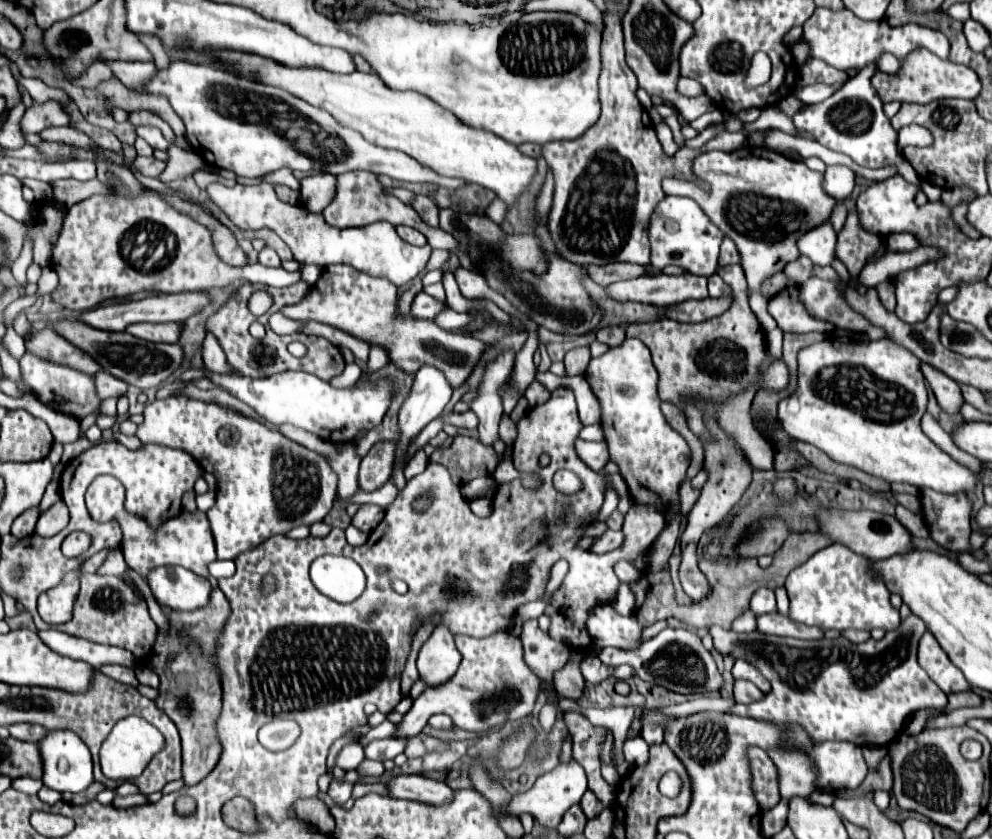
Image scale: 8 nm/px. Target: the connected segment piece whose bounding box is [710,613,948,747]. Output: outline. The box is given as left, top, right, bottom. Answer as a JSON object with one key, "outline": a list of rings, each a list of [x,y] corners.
{"outline":[[[912,613],[880,641],[868,639],[858,645],[842,637],[802,641],[762,635],[758,631],[734,633],[716,625],[710,627],[716,651],[750,661],[772,685],[772,691],[764,699],[748,705],[736,703],[730,713],[776,723],[800,723],[814,741],[834,739],[880,747],[886,747],[902,733],[906,719],[914,711],[946,707],[948,703],[946,695],[916,659],[918,641],[924,631],[926,623]]]}

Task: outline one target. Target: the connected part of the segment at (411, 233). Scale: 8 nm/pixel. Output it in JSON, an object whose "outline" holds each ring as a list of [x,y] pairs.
{"outline":[[[398,225],[396,227],[396,231],[398,231],[398,235],[406,241],[406,243],[410,243],[410,245],[418,245],[418,247],[424,247],[428,241],[426,241],[426,237],[420,233],[420,231],[416,231],[416,229],[412,229],[412,227],[406,227],[406,225]]]}

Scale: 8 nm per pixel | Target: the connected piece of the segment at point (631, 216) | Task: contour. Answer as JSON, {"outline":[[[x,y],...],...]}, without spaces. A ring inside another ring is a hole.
{"outline":[[[604,11],[604,31],[602,31],[602,75],[600,75],[600,103],[602,115],[600,119],[584,133],[580,139],[572,141],[552,141],[544,145],[544,159],[554,175],[554,199],[546,217],[548,235],[560,253],[560,257],[584,263],[584,265],[608,265],[618,261],[648,265],[650,263],[650,245],[648,245],[648,219],[656,209],[656,203],[664,199],[662,179],[674,177],[684,181],[698,183],[696,175],[692,175],[692,159],[712,150],[732,152],[744,146],[746,135],[741,131],[731,133],[725,131],[710,140],[700,149],[682,147],[674,157],[664,155],[660,141],[654,131],[654,123],[648,111],[640,105],[636,97],[636,75],[624,61],[624,35],[622,21],[616,13]]]}

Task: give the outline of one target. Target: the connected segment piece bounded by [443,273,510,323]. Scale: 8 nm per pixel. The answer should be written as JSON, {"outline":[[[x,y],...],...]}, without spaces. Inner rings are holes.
{"outline":[[[444,273],[443,287],[445,289],[446,301],[449,306],[459,313],[466,313],[472,310],[485,309],[488,313],[492,313],[492,317],[496,317],[502,323],[510,323],[510,317],[496,307],[496,303],[488,299],[467,299],[459,290],[455,277],[452,273]]]}

